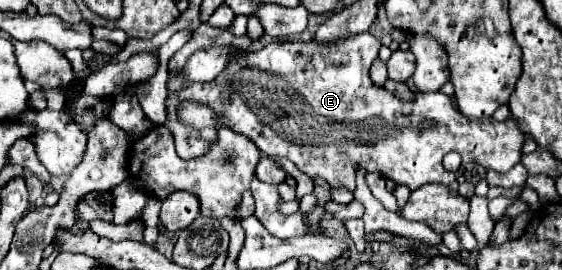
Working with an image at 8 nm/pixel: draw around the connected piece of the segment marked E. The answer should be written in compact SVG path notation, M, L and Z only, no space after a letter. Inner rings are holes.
M365 32L365 34L359 34L359 36L351 36L351 38L339 40L339 42L335 42L335 44L319 44L319 42L315 42L315 40L313 40L313 42L271 42L271 44L267 44L267 46L255 50L255 52L245 52L245 54L235 56L235 60L233 60L213 82L209 82L209 84L191 84L191 86L185 88L183 92L173 94L173 96L167 98L167 122L165 122L165 126L167 126L167 128L173 132L173 136L175 136L177 154L179 154L181 158L187 158L187 160L205 154L207 148L209 148L209 144L215 140L217 128L219 128L219 126L227 126L227 128L231 128L231 130L235 130L235 132L239 132L239 134L249 136L249 138L257 144L257 148L259 148L263 154L287 158L287 160L291 160L303 174L307 174L307 176L319 176L319 178L323 178L325 182L329 182L331 186L335 186L335 188L345 186L345 188L351 190L351 192L355 192L355 172L357 172L359 168L363 168L365 172L379 172L379 174L383 174L385 178L391 178L395 184L405 184L405 186L409 186L411 190L417 190L417 188L421 188L423 184L431 184L431 182L450 184L456 180L456 176L461 176L464 173L463 170L465 170L465 166L470 162L475 162L479 164L479 166L487 168L487 170L507 172L509 168L513 168L513 166L521 160L521 154L523 154L521 148L523 148L523 142L525 142L525 132L517 126L517 122L515 122L513 116L509 116L505 122L497 122L497 120L493 120L493 118L487 118L487 120L467 120L467 116L463 116L463 112L459 112L459 108L455 106L455 98L453 98L453 96L447 96L447 94L443 94L443 92L435 92L435 94L421 94L421 92L415 92L415 100L401 100L399 96L395 96L393 92L385 90L383 86L375 86L375 84L371 82L371 78L369 78L369 70L371 70L373 60L375 60L377 54L379 54L379 48L381 48L381 40L375 38L373 34ZM187 100L189 100L189 102L203 104L203 106L209 106L209 108L221 118L221 122L219 122L217 126L207 128L207 130L193 130L193 128L187 128L187 126L179 124L179 118L177 118L175 108L177 108L179 102L187 102ZM453 150L461 154L462 163L460 165L461 167L459 167L456 172L451 173L443 168L441 160L443 160L443 156L445 156L447 152L453 152Z

